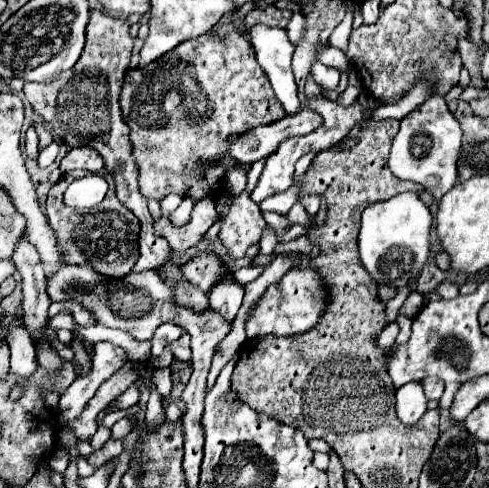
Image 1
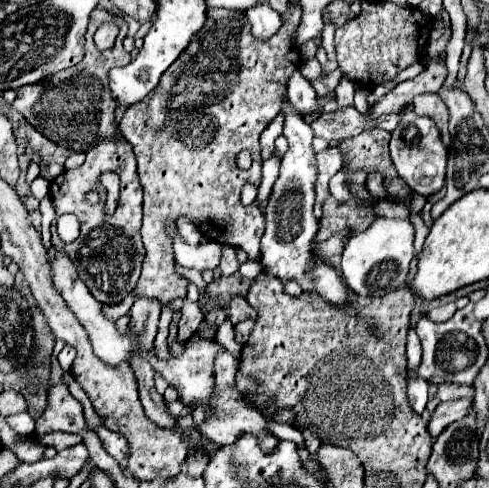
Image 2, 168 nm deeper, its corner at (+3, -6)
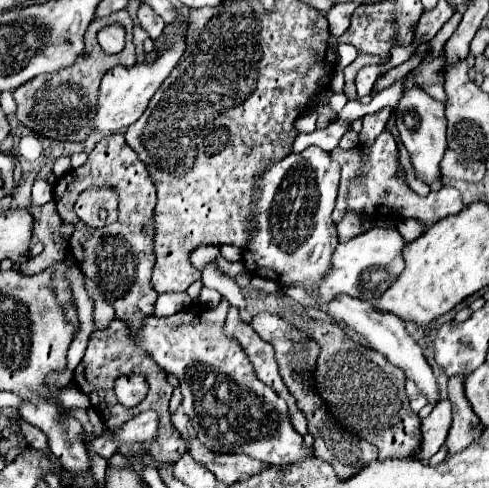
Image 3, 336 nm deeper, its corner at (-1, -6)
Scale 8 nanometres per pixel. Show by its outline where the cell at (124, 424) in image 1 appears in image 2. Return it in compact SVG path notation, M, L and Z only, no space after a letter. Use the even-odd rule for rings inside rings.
M96 427L96 433L98 433L104 449L106 449L120 465L126 467L126 461L128 461L128 451L126 451L126 449L128 449L128 443L126 443L126 439L124 439L122 435L118 435L118 433L108 431L106 427Z

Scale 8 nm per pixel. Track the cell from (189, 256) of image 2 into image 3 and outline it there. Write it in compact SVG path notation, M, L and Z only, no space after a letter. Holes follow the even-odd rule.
M216 259L202 269L202 283L206 287L212 287L212 289L220 291L220 295L224 295L234 307L244 309L244 297L240 293L240 287L234 285L234 281L220 269Z

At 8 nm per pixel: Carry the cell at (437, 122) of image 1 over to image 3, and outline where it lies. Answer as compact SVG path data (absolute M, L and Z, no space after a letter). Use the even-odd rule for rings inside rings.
M414 87L404 93L396 107L396 127L400 131L402 145L406 147L410 155L410 163L414 167L416 179L424 181L426 185L440 181L440 161L444 157L444 151L448 147L446 143L446 117L444 117L444 105L430 95L426 95L422 89Z

